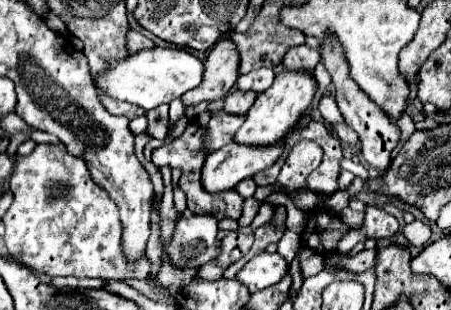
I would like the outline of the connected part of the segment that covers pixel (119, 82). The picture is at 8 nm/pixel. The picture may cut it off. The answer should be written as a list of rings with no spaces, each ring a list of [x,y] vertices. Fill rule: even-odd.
[[[152,48],[142,50],[128,60],[114,62],[110,70],[106,70],[98,78],[98,86],[108,92],[108,96],[124,102],[132,102],[142,106],[144,110],[152,110],[160,104],[168,104],[174,98],[182,96],[184,92],[196,88],[204,78],[204,62],[190,54],[188,50],[180,48]]]

